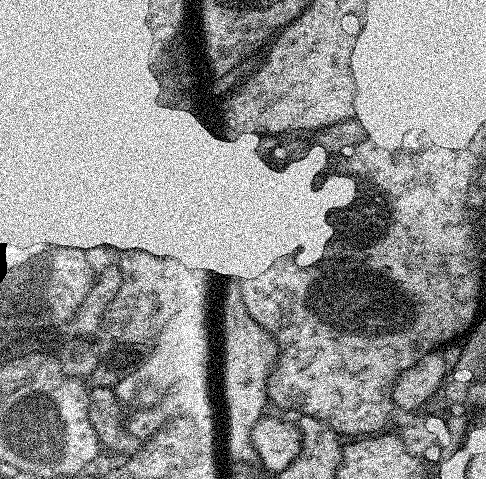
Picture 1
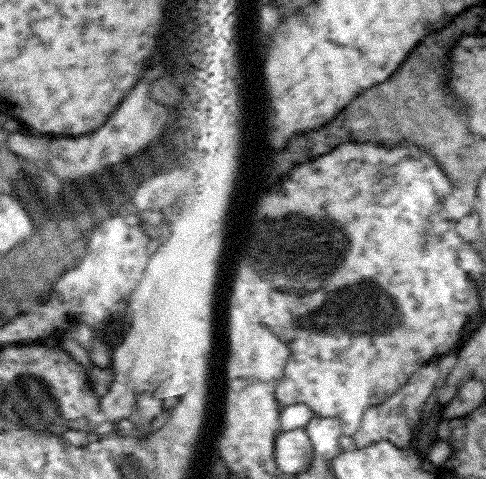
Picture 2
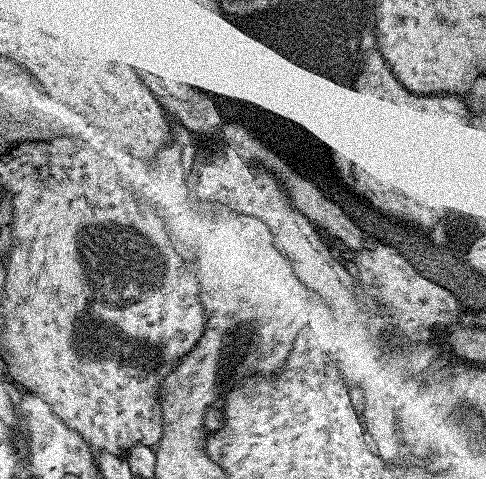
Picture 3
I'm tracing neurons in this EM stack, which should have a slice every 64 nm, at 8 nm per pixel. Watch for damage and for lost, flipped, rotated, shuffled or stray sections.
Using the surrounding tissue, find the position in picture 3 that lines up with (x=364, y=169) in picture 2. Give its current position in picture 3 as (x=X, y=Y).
(x=56, y=159)

